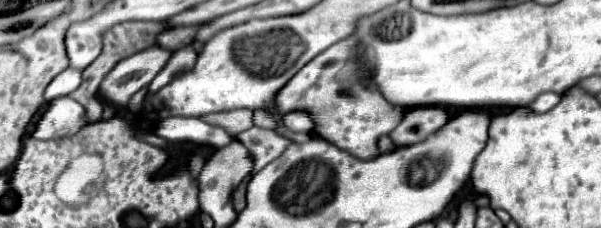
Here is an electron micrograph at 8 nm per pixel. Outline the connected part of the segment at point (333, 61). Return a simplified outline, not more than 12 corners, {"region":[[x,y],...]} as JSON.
{"region":[[350,36],[312,58],[274,106],[374,160],[406,110],[356,62]]}

